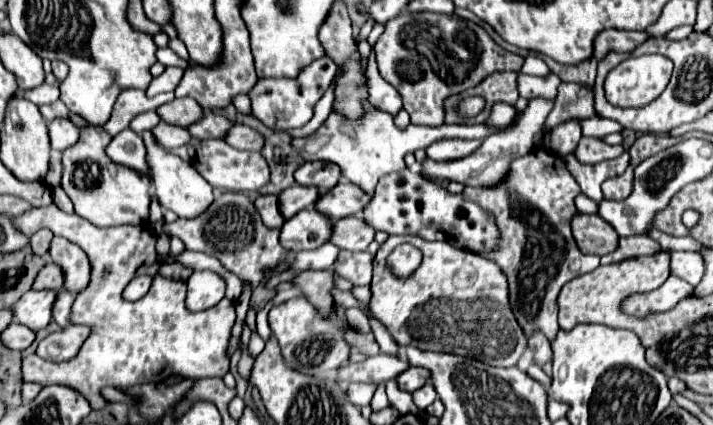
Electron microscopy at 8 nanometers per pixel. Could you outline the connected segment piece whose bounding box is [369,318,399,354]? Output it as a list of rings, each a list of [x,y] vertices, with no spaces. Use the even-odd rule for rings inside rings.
[[[369,318],[369,324],[371,324],[371,330],[373,330],[373,334],[375,334],[375,340],[377,340],[381,352],[385,352],[385,354],[397,354],[397,348],[399,348],[399,346],[397,346],[395,340],[389,336],[387,328],[385,328],[379,320],[375,320],[375,318]]]

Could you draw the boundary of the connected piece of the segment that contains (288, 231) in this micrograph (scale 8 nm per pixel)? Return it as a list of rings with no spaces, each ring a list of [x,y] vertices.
[[[305,208],[305,212],[299,212],[281,228],[281,244],[289,252],[315,250],[327,244],[331,240],[331,234],[333,220],[315,208]]]

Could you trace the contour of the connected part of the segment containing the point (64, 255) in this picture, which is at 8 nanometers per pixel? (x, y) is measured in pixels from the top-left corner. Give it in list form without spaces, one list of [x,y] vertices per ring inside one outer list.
[[[55,236],[49,248],[49,254],[51,254],[51,260],[59,264],[65,272],[65,290],[79,294],[89,286],[91,264],[85,252],[77,244]]]

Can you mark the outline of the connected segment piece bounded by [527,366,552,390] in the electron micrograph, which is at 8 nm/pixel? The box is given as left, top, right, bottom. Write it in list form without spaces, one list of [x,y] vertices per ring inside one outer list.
[[[532,366],[528,369],[527,373],[533,379],[540,382],[546,390],[548,390],[552,384],[552,378],[550,378],[540,367]]]

